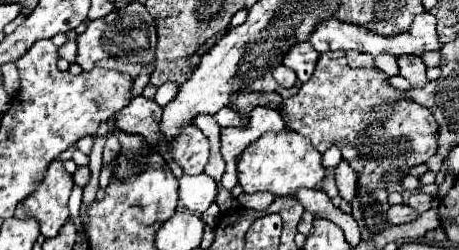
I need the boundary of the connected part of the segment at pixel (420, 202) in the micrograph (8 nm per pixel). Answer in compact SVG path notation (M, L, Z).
M414 193L414 195L410 197L408 205L410 205L418 215L422 215L424 211L430 209L430 201L432 201L432 197L428 197L426 193Z

